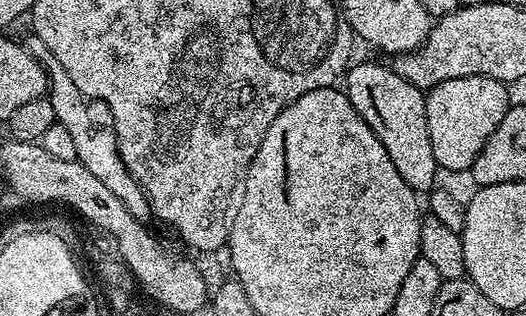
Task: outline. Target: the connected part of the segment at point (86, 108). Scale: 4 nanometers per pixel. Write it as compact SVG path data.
M30 34L28 38L29 40L24 40L23 45L31 53L31 57L35 57L35 61L43 65L45 76L49 78L47 98L51 101L51 109L55 109L57 122L62 123L75 141L77 162L84 165L94 177L99 177L99 181L103 181L103 185L107 185L107 189L111 189L111 193L119 197L119 201L127 207L134 218L140 221L148 220L151 215L149 199L141 186L131 177L127 165L123 165L117 148L117 134L113 128L111 109L102 99L90 99L89 96L81 94L79 85L71 81L67 69L63 69L63 65L55 61L51 49L43 45L38 35Z

